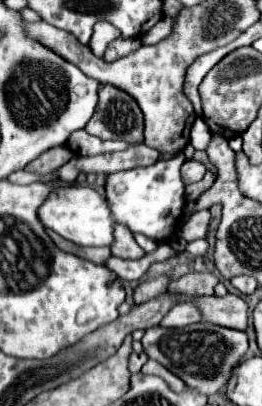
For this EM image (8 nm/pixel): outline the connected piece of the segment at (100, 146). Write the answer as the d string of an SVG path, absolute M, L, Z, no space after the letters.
M79 129L69 137L67 147L75 155L99 155L99 153L123 151L125 147L129 147L129 143L125 143L125 141L103 141L99 137L89 135L85 129Z

